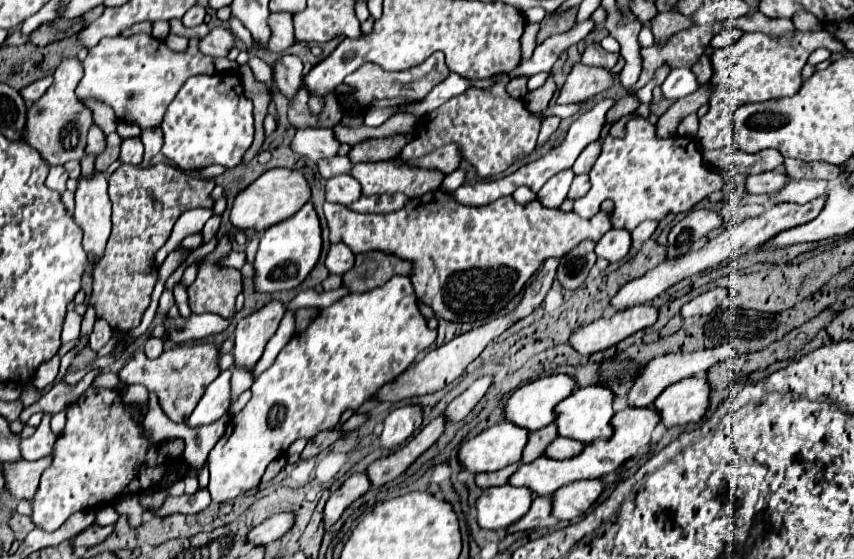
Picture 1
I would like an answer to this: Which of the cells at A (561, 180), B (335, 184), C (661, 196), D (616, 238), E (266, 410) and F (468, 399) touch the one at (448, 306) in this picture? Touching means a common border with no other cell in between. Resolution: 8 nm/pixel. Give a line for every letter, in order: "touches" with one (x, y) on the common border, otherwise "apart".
A: touches (546, 205)
B: touches (337, 202)
C: touches (584, 217)
D: touches (603, 234)
E: touches (413, 287)
F: apart

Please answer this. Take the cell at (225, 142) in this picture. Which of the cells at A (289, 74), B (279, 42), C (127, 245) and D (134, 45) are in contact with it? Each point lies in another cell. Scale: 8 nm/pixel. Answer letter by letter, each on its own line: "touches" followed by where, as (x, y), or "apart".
A: apart
B: apart
C: touches (179, 168)
D: touches (179, 90)

